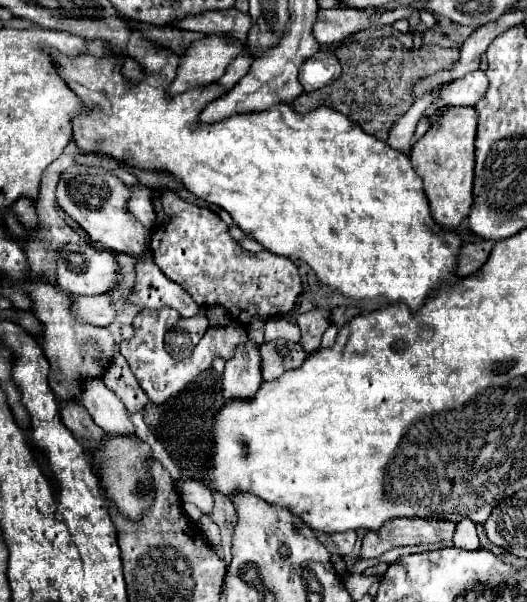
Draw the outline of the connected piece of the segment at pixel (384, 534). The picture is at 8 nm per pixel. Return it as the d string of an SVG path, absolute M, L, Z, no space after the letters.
M394 518L388 520L380 530L366 532L362 540L362 558L378 558L388 548L450 542L456 532L456 524L434 518Z

